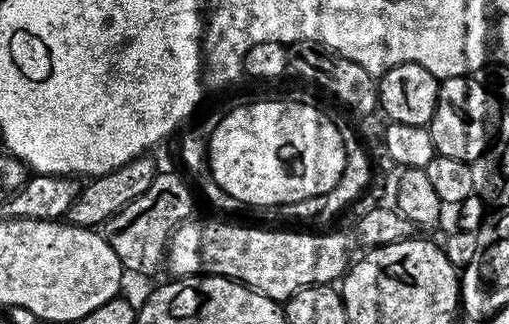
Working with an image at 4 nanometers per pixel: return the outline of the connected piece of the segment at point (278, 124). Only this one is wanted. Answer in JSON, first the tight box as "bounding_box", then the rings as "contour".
{"bounding_box":[208,101,346,207],"contour":[[[254,101],[251,105],[238,105],[231,113],[226,113],[223,117],[217,118],[218,126],[216,131],[212,131],[210,136],[210,152],[208,160],[210,163],[210,173],[216,179],[216,183],[228,195],[234,197],[235,202],[246,205],[275,205],[281,207],[288,203],[300,203],[300,199],[312,199],[313,197],[325,197],[332,187],[340,179],[340,175],[346,166],[346,152],[344,151],[344,139],[340,139],[338,121],[330,118],[328,114],[321,113],[314,105],[305,105],[302,101]]]}

